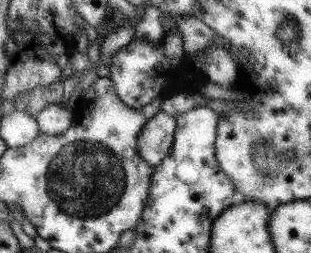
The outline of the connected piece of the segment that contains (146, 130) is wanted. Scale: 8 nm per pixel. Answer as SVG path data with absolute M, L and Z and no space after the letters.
M159 111L140 130L137 137L138 157L154 168L170 152L175 130L175 120Z

